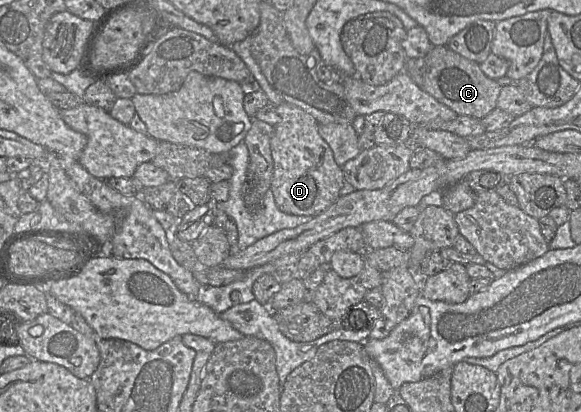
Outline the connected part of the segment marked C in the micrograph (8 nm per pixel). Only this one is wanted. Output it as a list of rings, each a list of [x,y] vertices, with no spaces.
[[[432,46],[422,58],[407,58],[405,70],[412,80],[458,115],[482,119],[497,107],[501,86],[495,79],[486,76],[480,65],[445,46]]]

